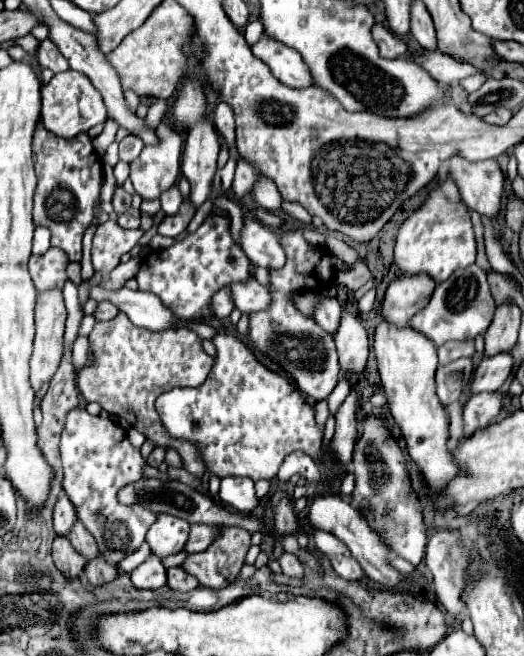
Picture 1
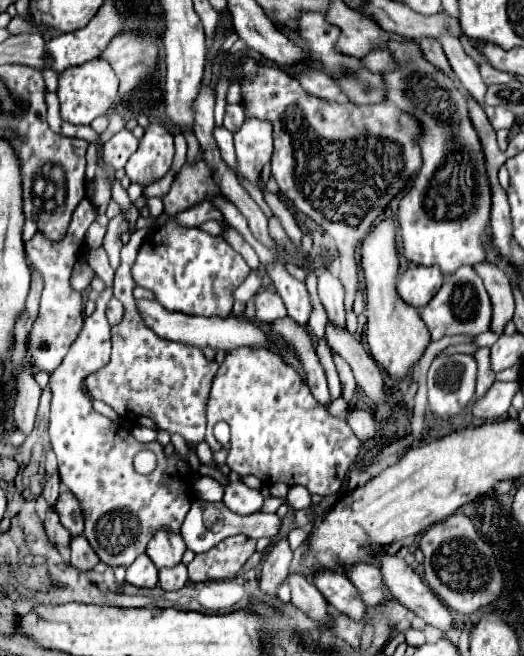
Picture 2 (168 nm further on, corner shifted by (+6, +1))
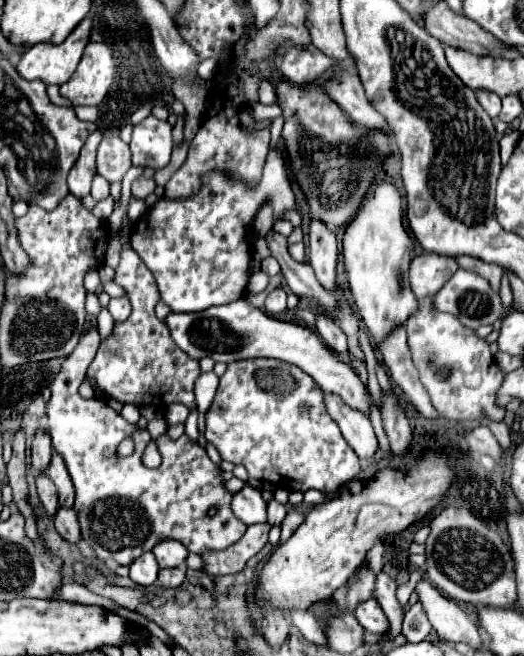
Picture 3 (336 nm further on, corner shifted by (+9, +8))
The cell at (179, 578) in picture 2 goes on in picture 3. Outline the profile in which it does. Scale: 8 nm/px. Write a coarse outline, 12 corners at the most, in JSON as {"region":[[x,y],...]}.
{"region":[[185,567],[161,569],[159,585],[165,589],[181,587]]}

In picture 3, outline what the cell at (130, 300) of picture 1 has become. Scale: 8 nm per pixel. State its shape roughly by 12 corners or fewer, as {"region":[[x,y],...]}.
{"region":[[247,299],[171,313],[195,361],[269,357],[369,417],[363,381],[309,327]]}

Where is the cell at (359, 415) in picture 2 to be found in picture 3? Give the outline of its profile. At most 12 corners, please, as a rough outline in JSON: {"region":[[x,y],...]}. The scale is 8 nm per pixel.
{"region":[[325,393],[325,405],[357,457],[373,461],[377,437],[367,417]]}

